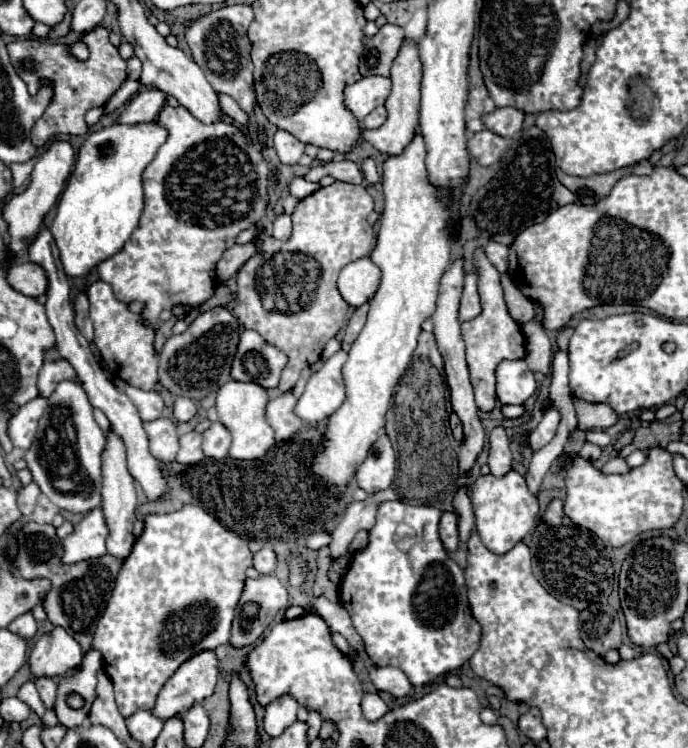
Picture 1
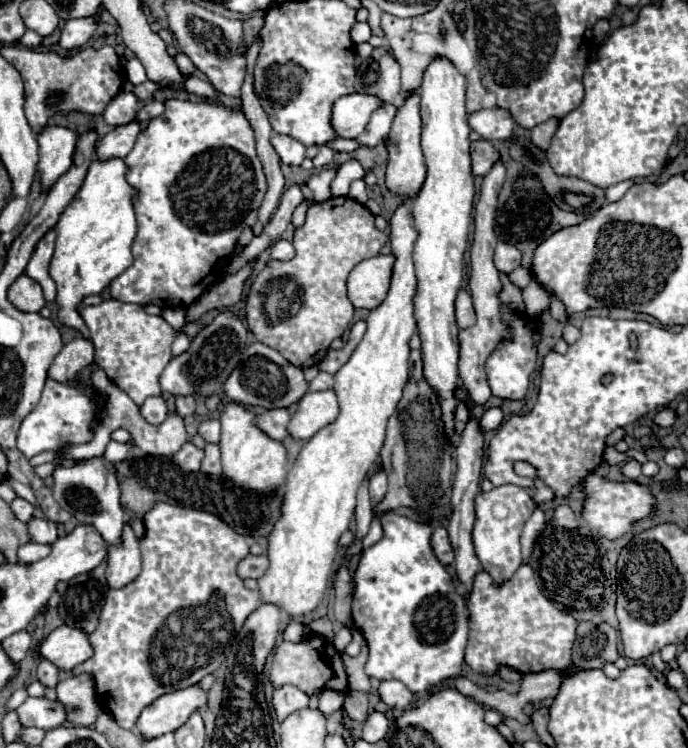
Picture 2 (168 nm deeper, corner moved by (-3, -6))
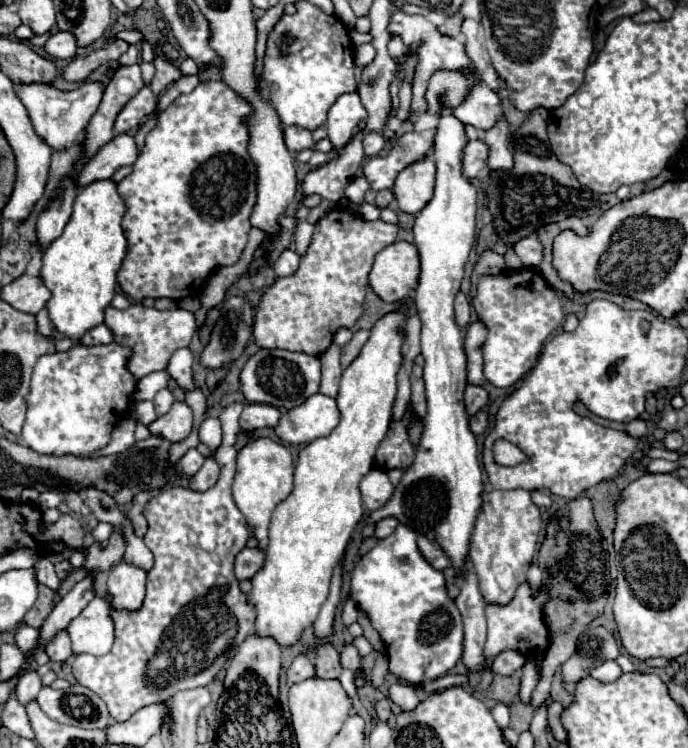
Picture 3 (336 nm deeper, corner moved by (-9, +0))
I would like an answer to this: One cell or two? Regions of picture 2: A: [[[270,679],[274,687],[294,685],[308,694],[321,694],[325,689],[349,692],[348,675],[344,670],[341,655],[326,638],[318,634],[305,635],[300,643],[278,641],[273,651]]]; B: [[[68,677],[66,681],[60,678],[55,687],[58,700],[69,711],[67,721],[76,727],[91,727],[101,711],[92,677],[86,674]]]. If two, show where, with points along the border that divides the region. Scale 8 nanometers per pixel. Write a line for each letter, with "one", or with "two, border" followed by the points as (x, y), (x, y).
A: one
B: one

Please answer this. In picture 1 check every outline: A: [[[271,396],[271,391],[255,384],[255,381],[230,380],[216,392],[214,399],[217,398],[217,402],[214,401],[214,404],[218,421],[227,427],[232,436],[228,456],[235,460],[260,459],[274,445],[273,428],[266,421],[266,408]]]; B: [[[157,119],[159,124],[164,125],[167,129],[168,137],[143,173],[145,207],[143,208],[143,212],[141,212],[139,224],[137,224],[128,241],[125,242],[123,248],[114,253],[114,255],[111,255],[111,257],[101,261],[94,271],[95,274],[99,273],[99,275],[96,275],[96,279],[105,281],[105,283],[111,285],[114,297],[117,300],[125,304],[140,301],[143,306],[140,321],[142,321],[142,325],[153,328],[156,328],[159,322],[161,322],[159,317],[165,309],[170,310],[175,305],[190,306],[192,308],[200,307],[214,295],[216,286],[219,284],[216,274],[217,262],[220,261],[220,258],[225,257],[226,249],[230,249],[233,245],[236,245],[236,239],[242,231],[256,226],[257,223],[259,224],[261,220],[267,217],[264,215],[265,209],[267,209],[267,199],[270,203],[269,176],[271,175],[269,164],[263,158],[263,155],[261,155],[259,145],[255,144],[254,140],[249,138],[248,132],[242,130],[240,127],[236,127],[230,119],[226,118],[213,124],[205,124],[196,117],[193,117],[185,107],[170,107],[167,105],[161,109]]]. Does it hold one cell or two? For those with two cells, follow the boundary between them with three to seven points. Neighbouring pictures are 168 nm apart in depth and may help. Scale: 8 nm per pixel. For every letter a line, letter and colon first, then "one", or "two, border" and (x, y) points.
A: one
B: one

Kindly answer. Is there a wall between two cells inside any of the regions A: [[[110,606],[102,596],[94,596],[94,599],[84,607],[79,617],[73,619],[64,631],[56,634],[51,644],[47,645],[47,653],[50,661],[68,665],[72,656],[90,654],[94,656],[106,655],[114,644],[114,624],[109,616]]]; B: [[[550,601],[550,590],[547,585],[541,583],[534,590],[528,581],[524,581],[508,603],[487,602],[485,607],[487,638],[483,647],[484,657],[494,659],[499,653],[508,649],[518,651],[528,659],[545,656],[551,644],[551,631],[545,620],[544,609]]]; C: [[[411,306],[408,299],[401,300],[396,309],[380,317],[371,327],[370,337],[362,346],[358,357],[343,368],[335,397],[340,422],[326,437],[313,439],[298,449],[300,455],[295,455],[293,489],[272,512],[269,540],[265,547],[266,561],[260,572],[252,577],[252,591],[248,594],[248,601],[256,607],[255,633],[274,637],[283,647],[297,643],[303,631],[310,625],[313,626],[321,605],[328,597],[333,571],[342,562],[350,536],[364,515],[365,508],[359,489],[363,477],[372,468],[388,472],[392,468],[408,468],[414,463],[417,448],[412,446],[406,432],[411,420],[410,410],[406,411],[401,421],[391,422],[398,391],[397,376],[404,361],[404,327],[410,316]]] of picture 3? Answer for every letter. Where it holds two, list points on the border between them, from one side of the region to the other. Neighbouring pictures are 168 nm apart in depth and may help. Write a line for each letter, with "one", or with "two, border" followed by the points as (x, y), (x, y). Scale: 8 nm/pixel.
A: two, border (66, 630), (70, 640), (70, 650), (73, 655)
B: one
C: two, border (390, 421), (383, 439), (375, 450), (373, 467)

